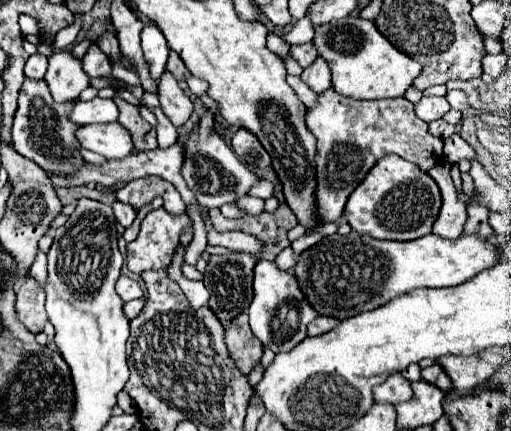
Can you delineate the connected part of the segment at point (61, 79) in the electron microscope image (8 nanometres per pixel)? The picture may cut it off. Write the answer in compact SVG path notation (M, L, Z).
M61 50L49 56L49 68L43 76L55 102L77 100L89 86L89 76L81 68L81 60L69 50Z

